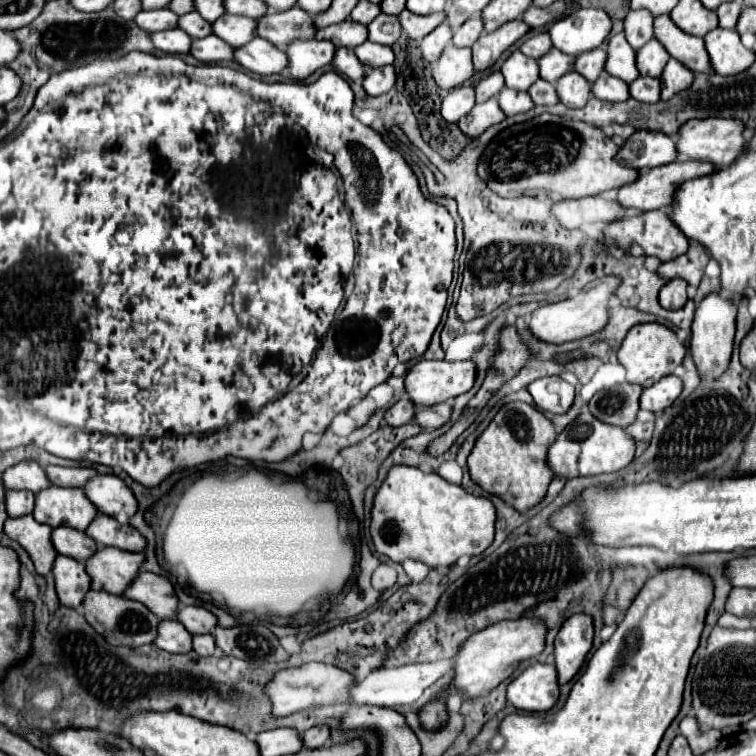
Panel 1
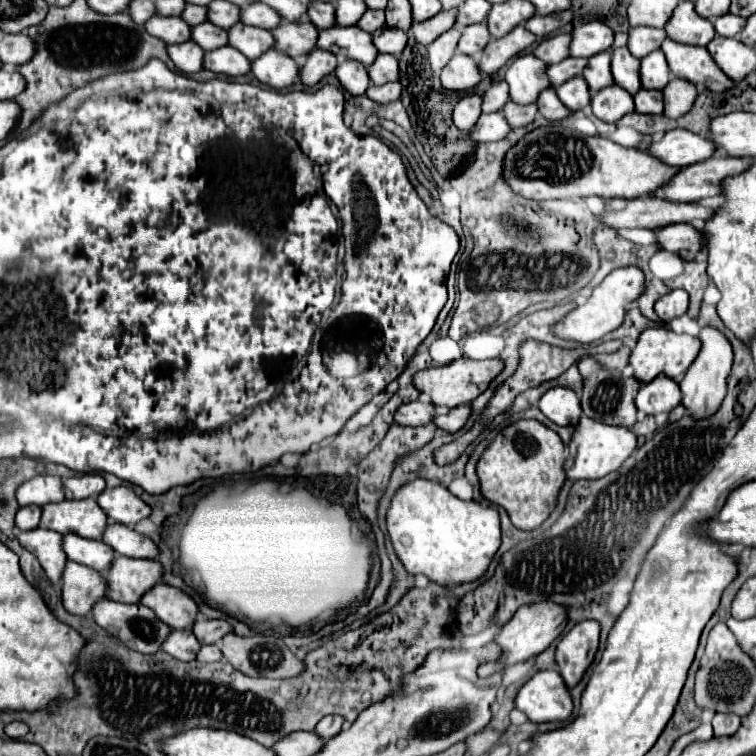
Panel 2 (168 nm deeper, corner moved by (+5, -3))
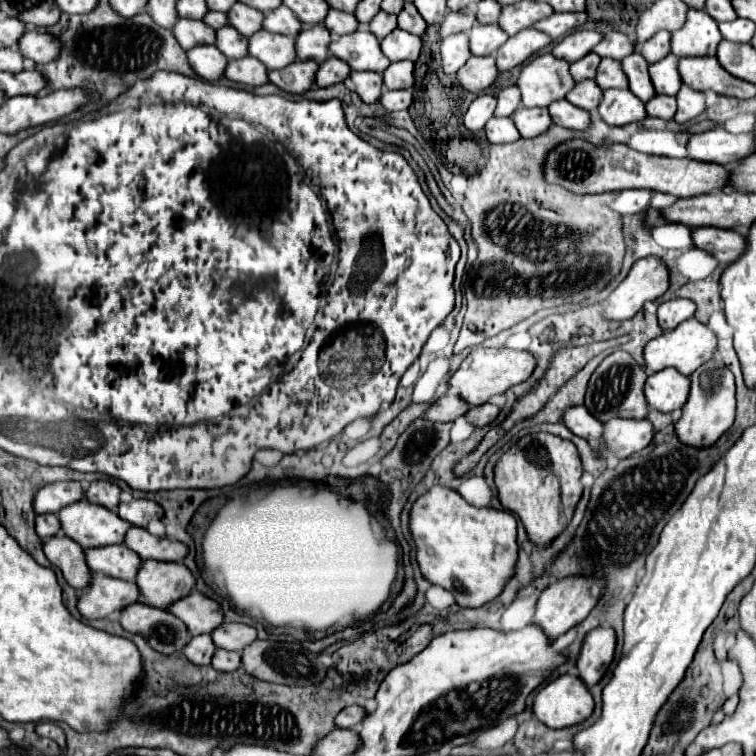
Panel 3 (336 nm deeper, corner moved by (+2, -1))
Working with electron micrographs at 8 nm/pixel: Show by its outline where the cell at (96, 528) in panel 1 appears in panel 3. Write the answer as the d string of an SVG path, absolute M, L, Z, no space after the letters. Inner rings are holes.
M131 526L127 530L125 546L137 552L141 560L155 558L155 560L165 560L165 562L177 562L177 560L183 560L183 556L187 554L185 544L177 540L169 540L169 538L157 538L149 534L145 528L137 528L137 526Z

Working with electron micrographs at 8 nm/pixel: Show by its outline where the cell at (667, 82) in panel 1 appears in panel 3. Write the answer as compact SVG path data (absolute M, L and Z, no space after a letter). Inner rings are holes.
M681 86L679 94L677 94L677 114L675 114L675 122L683 124L695 116L699 116L705 110L705 94L703 92L693 92L693 88L689 86Z

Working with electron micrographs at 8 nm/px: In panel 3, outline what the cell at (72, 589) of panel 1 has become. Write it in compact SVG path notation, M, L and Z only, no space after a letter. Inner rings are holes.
M93 574L89 586L83 590L77 608L83 618L97 620L119 612L137 600L137 586L105 574Z

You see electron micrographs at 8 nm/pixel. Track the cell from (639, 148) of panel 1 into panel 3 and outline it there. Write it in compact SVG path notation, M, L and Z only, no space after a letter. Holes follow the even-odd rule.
M721 126L701 134L693 134L687 142L687 156L699 162L731 164L733 160L741 160L741 156L749 156L749 152L753 152L751 134L735 136Z

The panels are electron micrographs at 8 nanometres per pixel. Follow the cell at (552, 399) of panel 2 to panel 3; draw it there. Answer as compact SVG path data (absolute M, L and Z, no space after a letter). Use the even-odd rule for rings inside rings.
M569 406L563 412L563 424L577 436L585 438L585 440L599 440L601 438L601 428L603 424L593 418L585 406Z

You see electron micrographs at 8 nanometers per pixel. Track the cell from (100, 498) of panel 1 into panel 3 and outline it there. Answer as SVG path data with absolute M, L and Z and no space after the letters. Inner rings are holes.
M131 500L131 502L121 502L115 510L123 520L131 522L133 526L145 526L147 520L145 520L145 514L151 514L151 516L163 516L163 508L151 500Z

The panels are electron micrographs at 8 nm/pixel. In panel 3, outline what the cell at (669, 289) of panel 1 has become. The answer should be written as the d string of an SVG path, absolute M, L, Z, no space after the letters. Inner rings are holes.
M673 298L667 300L663 304L659 304L657 310L657 318L659 318L659 326L663 330L673 330L677 328L683 320L691 318L695 312L695 304L687 298Z

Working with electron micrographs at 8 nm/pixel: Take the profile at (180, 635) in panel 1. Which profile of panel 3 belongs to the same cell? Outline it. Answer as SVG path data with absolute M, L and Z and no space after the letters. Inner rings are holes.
M209 634L193 636L189 640L189 644L185 644L185 648L183 648L185 658L191 660L193 664L209 664L213 652L215 652L215 644Z

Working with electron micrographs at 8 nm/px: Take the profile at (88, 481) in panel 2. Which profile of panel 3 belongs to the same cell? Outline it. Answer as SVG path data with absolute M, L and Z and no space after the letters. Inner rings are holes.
M95 480L85 490L85 500L93 504L101 504L105 508L115 508L119 504L119 486L109 480Z

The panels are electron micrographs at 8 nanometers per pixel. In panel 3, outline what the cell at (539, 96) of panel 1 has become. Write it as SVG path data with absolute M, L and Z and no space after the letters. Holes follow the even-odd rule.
M555 100L549 106L549 114L557 126L565 126L573 130L585 130L591 122L591 116L587 110L581 110L567 100Z

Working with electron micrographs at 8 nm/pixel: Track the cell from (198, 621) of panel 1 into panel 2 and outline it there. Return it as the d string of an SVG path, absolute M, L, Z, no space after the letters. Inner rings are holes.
M198 618L192 626L192 632L202 644L218 644L226 634L232 632L232 626L226 620L202 620Z

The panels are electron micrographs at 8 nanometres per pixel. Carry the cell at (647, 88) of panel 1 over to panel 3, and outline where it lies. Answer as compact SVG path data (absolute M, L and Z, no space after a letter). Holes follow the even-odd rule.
M653 96L649 102L645 102L647 114L655 116L655 118L663 118L663 120L671 120L675 116L677 110L677 102L673 96Z

